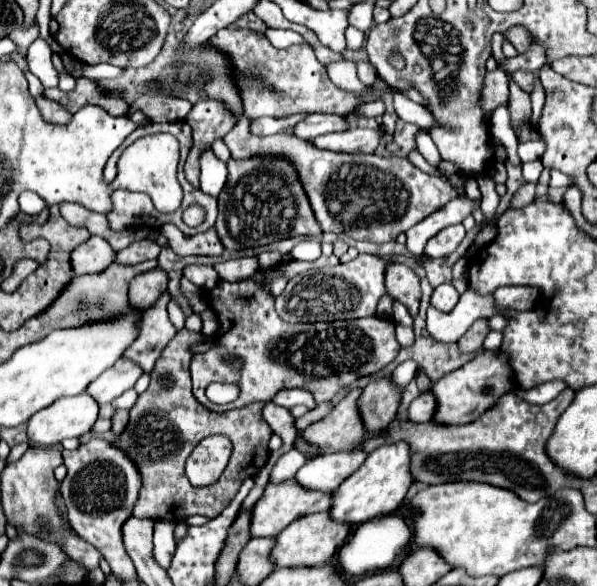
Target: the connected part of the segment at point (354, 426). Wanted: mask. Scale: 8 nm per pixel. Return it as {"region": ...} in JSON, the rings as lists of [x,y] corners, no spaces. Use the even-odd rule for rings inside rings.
{"region":[[[361,387],[349,389],[349,393],[333,407],[333,411],[321,421],[311,423],[301,435],[309,443],[315,443],[323,453],[353,451],[365,433],[365,425],[357,407]]]}

